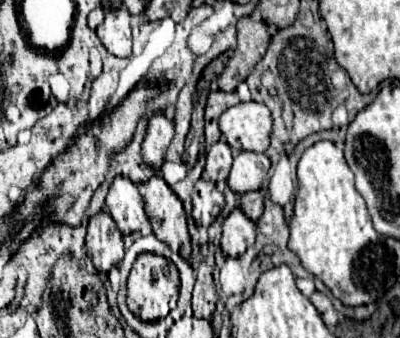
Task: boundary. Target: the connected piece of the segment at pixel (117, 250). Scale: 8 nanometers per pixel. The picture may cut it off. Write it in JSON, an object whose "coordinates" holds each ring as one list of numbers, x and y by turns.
{"coordinates":[[101,210,89,218,87,254,91,254,93,264,101,272,109,272,123,258,123,236,109,212]]}

